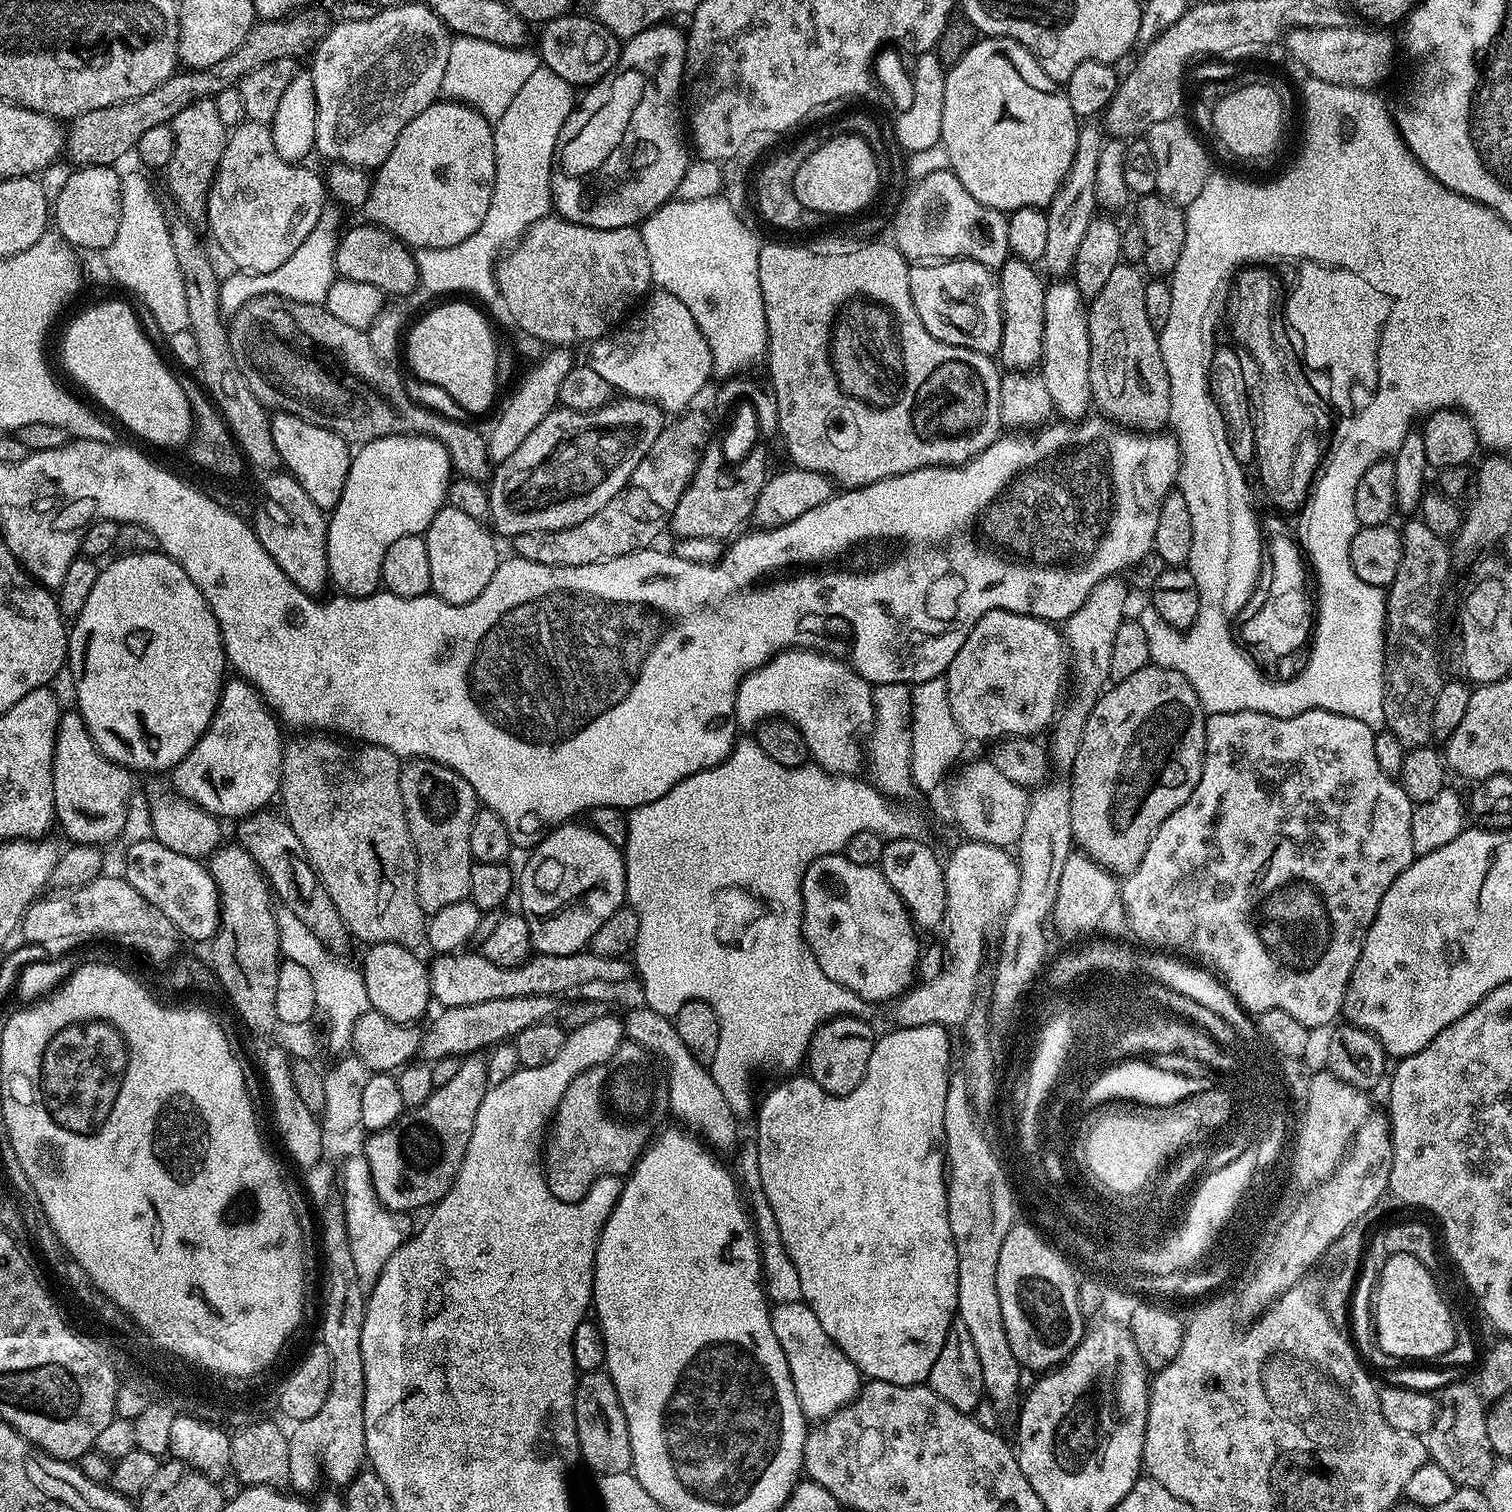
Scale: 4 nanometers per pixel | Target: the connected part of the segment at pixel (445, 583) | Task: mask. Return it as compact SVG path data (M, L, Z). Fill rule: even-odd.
M445 506L430 522L428 531L423 533L426 554L430 554L432 592L448 604L474 602L474 598L490 586L490 578L494 578L498 563L496 544L492 541L493 533L484 527L481 521L470 518L470 514Z

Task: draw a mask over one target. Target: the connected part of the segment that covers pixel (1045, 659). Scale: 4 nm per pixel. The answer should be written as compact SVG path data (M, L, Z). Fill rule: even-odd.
M995 608L978 618L966 642L957 648L946 679L950 714L954 714L954 722L958 722L961 732L969 741L1003 742L1009 738L1036 738L1041 735L1039 732L1047 733L1051 729L1058 715L1062 704L1060 695L1063 692L1065 695L1070 680L1070 653L1064 633L1055 623L1021 612Z

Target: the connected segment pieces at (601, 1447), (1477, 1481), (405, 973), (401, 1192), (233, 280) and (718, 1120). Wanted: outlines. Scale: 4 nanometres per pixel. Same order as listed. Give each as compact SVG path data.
M607 1371L583 1373L577 1379L574 1394L574 1426L578 1434L580 1460L597 1477L622 1474L632 1470L632 1443L626 1414Z
M1448 1384L1438 1392L1438 1407L1434 1426L1426 1434L1431 1463L1442 1466L1457 1488L1483 1489L1490 1478L1494 1453L1490 1434L1486 1430L1486 1401L1475 1387L1468 1384Z
M373 944L364 956L362 971L371 1011L380 1012L399 1024L412 1024L427 1010L432 1000L429 965L423 964L410 948L397 944Z
M469 1054L461 1059L458 1075L446 1086L435 1088L414 1111L405 1111L403 1116L380 1132L373 1132L367 1137L362 1154L368 1159L370 1174L374 1182L374 1190L380 1201L392 1212L413 1214L419 1208L431 1209L444 1195L452 1189L452 1183L458 1178L462 1162L466 1158L466 1150L470 1146L470 1138L474 1130L474 1122L478 1118L478 1106L482 1106L482 1098L490 1087L486 1078L487 1059L480 1054Z
M325 207L318 226L314 226L314 230L306 234L306 242L302 242L302 246L298 246L298 250L294 250L294 254L290 254L290 258L286 258L282 266L278 266L278 270L255 274L236 270L233 271L233 276L225 275L220 281L221 313L234 314L255 296L284 296L294 302L323 305L333 280L337 279L336 245L341 231L339 214L341 215L335 207Z
M639 1007L630 1009L628 1016L623 1017L624 1035L631 1043L639 1044L653 1057L662 1061L663 1071L668 1078L668 1107L671 1115L677 1116L680 1119L677 1121L687 1125L693 1133L706 1138L713 1149L732 1147L735 1149L738 1144L738 1139L736 1140L738 1117L733 1112L730 1102L726 1102L722 1090L718 1090L718 1082L714 1082L711 1071L700 1064L698 1058L690 1054L690 1050L686 1050L682 1038L678 1038L675 1023L669 1017L658 1014L650 1007Z

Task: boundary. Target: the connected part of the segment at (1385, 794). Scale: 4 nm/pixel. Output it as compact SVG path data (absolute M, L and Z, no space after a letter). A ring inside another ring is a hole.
M1321 708L1306 710L1302 714L1290 718L1278 718L1261 712L1211 713L1206 719L1206 746L1204 747L1202 778L1198 778L1198 786L1194 786L1194 794L1190 794L1190 798L1186 798L1186 802L1182 806L1178 806L1178 810L1174 810L1174 814L1170 814L1170 818L1166 818L1166 822L1162 822L1162 826L1158 826L1158 830L1150 838L1150 846L1146 846L1146 854L1142 854L1142 862L1138 862L1138 866L1128 876L1123 877L1121 883L1121 901L1128 905L1129 913L1132 915L1132 925L1135 925L1141 942L1148 944L1149 948L1163 950L1168 954L1179 954L1184 958L1192 958L1192 955L1196 955L1197 958L1195 957L1195 959L1201 965L1207 966L1227 984L1228 989L1236 995L1236 1001L1249 1014L1259 1014L1266 1010L1286 1010L1286 1014L1298 1018L1298 1022L1302 1022L1302 1026L1306 1026L1310 1030L1324 1027L1327 1029L1341 1015L1344 1006L1344 995L1348 989L1352 971L1362 954L1366 934L1378 914L1378 908L1386 894L1386 890L1390 890L1394 878L1398 878L1398 874L1402 874L1402 870L1409 868L1412 861L1417 857L1414 850L1414 841L1410 834L1413 802L1406 794L1403 786L1400 785L1399 779L1387 776L1382 770L1382 766L1378 766L1378 757L1374 755L1375 737L1376 732L1370 726L1366 726L1366 722L1358 722L1358 718L1350 718L1346 714L1334 714L1330 710L1322 710Z

